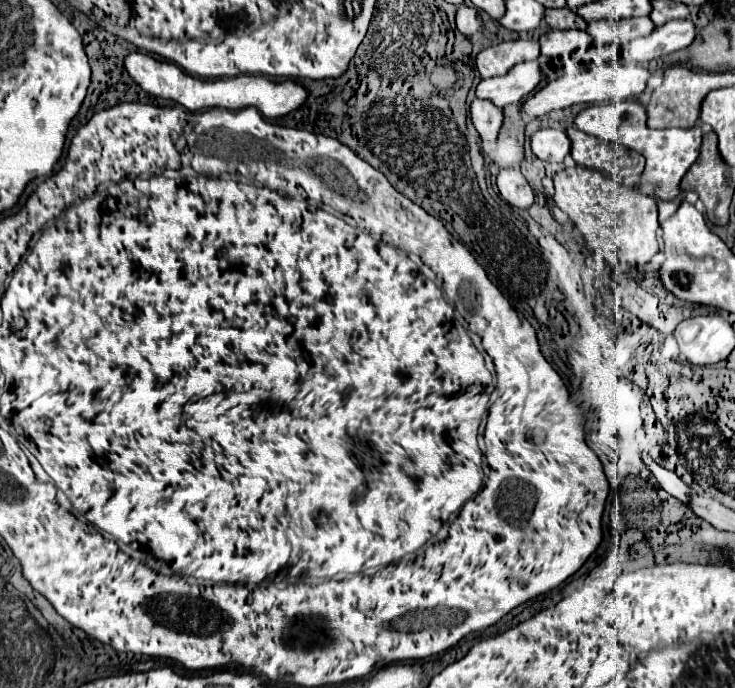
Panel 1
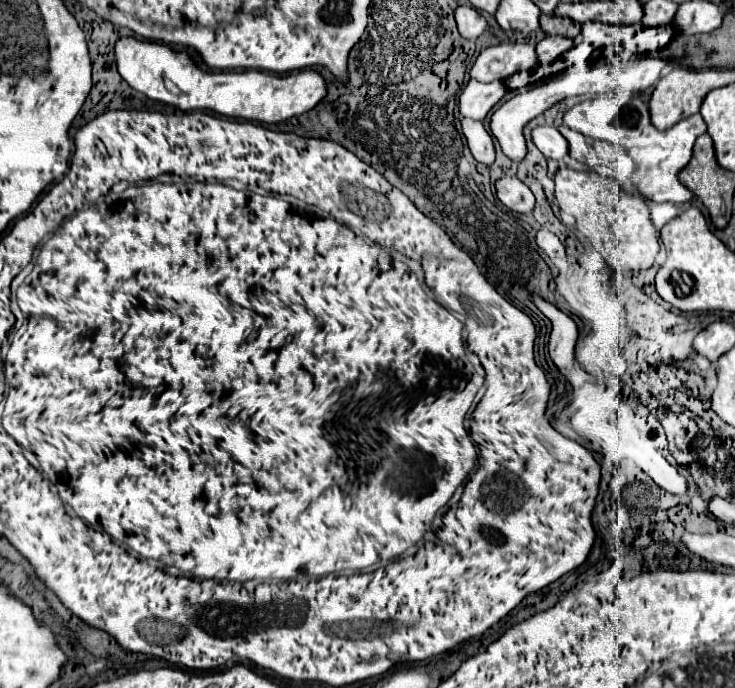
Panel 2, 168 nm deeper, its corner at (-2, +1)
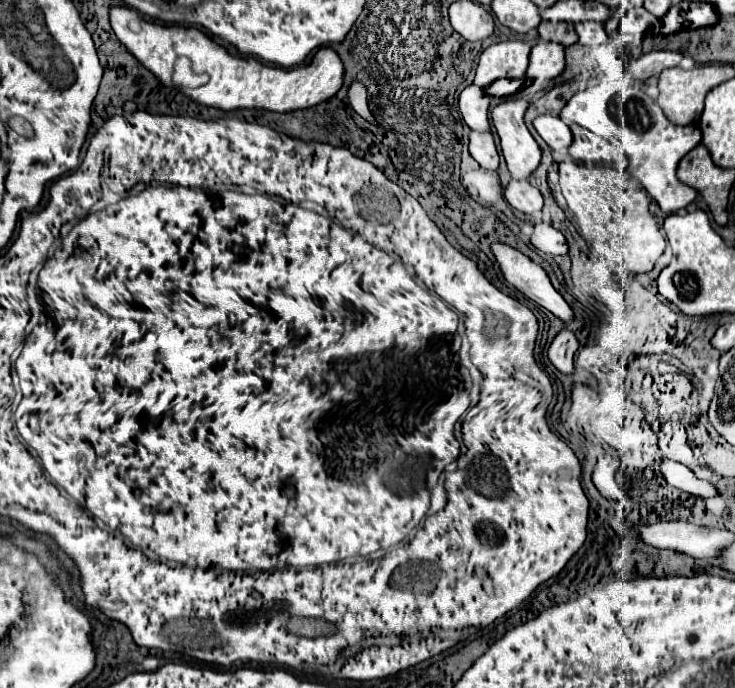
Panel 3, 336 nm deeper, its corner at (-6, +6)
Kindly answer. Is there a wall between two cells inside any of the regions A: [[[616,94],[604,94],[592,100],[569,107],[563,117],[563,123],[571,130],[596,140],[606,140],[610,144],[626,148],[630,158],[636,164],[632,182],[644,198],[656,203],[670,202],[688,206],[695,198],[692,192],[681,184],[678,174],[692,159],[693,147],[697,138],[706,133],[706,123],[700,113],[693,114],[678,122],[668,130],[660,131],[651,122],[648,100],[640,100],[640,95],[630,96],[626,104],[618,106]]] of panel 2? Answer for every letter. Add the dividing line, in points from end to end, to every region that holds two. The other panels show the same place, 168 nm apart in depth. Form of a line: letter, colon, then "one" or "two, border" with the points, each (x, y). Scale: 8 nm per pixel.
A: one

